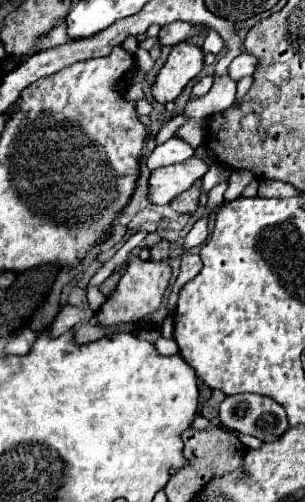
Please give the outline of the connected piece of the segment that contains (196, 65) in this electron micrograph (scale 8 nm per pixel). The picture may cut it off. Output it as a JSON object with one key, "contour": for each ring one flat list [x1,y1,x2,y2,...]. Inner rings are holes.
{"contour":[[181,42,179,46,171,48,165,64,161,66,155,82,151,84,149,92,159,104,167,104,175,100,185,84,193,80,203,70,203,50,195,44]]}

